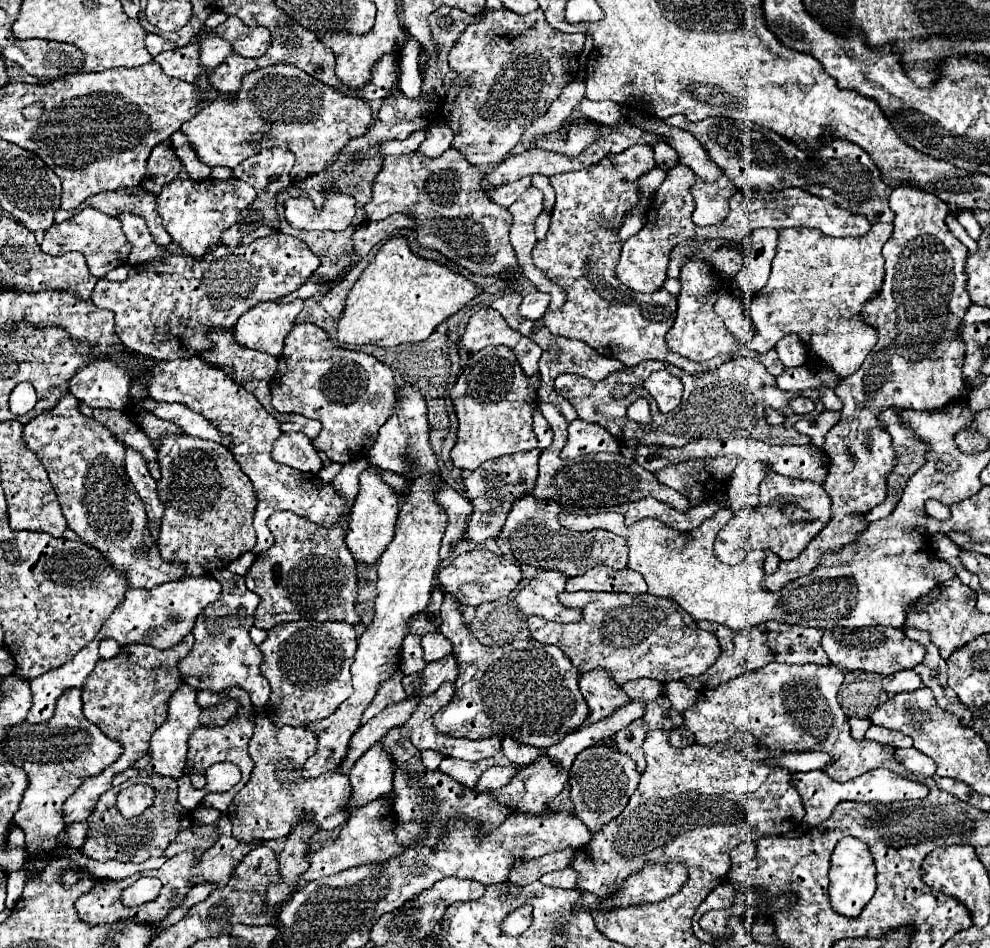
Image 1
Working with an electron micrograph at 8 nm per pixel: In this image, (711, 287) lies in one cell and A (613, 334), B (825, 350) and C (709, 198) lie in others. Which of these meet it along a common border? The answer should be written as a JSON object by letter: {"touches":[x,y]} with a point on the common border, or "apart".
{"A":{"touches":[680,353]},"B":{"touches":[758,352]},"C":"apart"}

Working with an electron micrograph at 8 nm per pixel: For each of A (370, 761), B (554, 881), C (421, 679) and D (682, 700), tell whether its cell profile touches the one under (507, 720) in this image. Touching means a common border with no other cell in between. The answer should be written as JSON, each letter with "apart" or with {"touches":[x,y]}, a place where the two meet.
{"A":"apart","B":"apart","C":{"touches":[457,664]},"D":"apart"}

